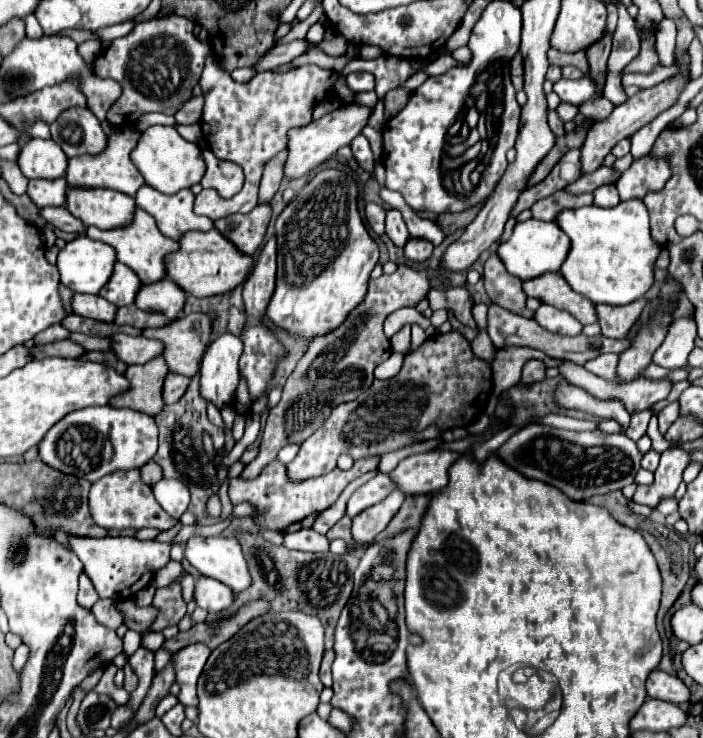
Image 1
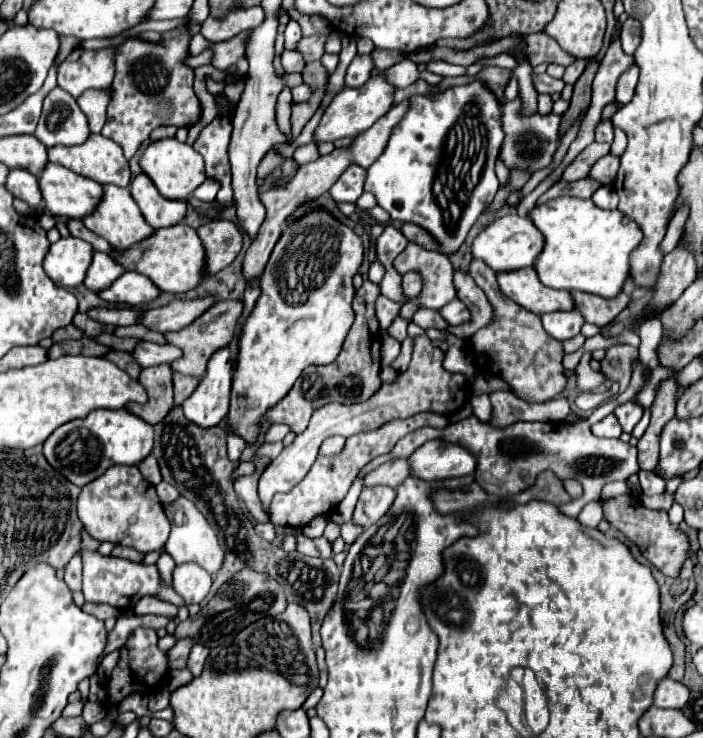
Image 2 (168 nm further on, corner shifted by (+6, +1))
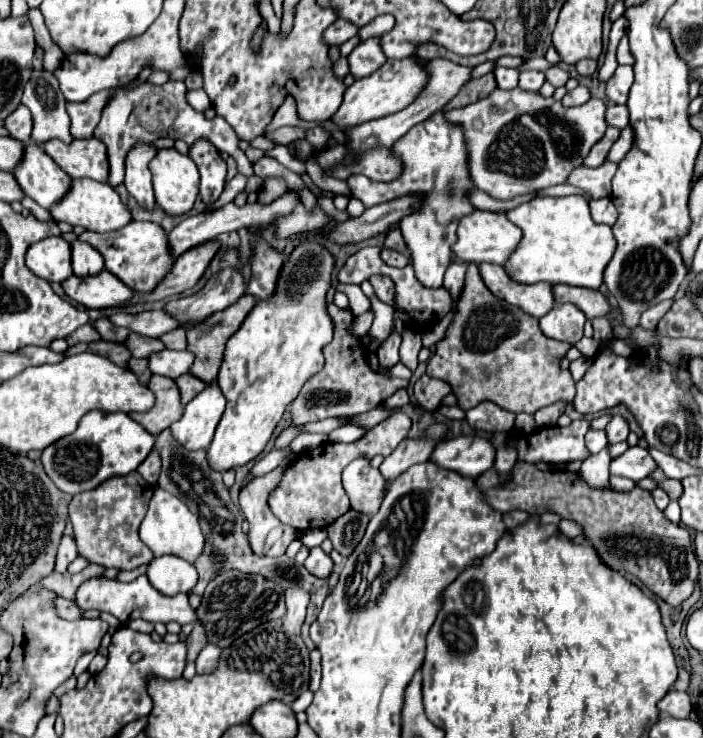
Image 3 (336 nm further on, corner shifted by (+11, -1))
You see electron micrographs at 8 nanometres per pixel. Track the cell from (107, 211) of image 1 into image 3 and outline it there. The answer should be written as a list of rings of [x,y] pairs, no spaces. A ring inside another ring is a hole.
[[[25,144],[23,158],[15,166],[13,176],[21,190],[43,208],[51,208],[67,190],[69,176],[53,164],[45,150],[37,144]]]

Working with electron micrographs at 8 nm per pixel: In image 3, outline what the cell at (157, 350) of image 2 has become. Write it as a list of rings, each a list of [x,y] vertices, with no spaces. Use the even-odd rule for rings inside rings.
[[[165,350],[165,352],[159,352],[157,356],[149,358],[149,368],[153,374],[177,380],[179,376],[189,372],[193,362],[195,362],[195,356],[189,350],[183,350],[183,352]]]

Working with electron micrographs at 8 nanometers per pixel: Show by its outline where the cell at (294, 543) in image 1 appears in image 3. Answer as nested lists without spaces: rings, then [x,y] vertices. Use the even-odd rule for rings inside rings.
[[[311,548],[309,558],[303,564],[313,576],[327,580],[329,574],[333,572],[333,560],[329,558],[329,554],[325,554],[321,548]]]

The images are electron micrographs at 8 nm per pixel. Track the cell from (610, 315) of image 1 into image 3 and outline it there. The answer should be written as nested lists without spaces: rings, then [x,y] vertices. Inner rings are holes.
[[[553,284],[553,298],[555,304],[571,302],[583,310],[583,314],[591,320],[597,316],[605,316],[609,312],[609,302],[599,290],[569,286],[569,284]]]

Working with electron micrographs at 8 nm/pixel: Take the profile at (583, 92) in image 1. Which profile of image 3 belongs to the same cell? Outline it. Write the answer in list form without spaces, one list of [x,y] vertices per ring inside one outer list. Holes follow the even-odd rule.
[[[523,70],[521,76],[519,76],[519,86],[521,86],[521,90],[539,90],[543,82],[545,82],[545,74],[543,74],[543,72]]]

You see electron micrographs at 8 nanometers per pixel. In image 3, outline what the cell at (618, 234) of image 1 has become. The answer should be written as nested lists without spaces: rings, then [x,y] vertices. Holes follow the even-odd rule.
[[[583,196],[533,198],[509,210],[507,218],[523,232],[519,246],[503,266],[511,280],[521,284],[573,284],[593,290],[603,284],[603,270],[613,256],[615,240],[609,226],[593,222],[589,204]]]

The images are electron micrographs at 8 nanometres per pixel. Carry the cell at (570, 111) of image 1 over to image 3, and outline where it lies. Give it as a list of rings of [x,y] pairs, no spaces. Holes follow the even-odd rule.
[[[577,86],[575,90],[571,90],[571,92],[565,94],[563,104],[565,104],[565,106],[581,106],[581,104],[589,102],[589,98],[591,98],[589,88],[587,88],[587,86]]]

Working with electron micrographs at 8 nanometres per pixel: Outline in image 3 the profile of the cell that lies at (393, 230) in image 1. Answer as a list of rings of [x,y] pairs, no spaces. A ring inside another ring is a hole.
[[[387,248],[381,250],[381,258],[389,266],[405,266],[405,260],[409,260],[407,256],[403,256],[403,254],[395,252],[395,250],[387,250]]]

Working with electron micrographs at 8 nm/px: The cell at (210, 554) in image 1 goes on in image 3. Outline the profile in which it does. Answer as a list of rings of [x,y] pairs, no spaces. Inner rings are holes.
[[[157,488],[153,492],[147,516],[139,526],[139,538],[143,540],[145,546],[149,546],[149,550],[155,556],[173,554],[173,556],[179,556],[189,562],[193,562],[199,556],[199,552],[203,550],[203,544],[205,544],[197,516],[189,508],[185,508],[185,504],[181,500],[177,500],[173,494],[165,492],[161,488]]]

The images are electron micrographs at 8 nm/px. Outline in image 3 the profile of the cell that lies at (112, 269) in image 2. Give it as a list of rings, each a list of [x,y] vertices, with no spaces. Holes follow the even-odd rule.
[[[73,240],[71,254],[73,254],[73,258],[71,258],[73,274],[77,274],[77,276],[93,276],[103,268],[101,254],[87,242]]]

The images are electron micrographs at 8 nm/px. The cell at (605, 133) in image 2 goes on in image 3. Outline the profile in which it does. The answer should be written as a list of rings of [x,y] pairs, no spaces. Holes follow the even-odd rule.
[[[495,88],[489,96],[465,108],[447,110],[443,112],[443,116],[449,124],[463,128],[465,142],[467,142],[467,168],[469,168],[471,182],[477,188],[489,192],[491,196],[497,196],[499,200],[511,200],[513,196],[519,196],[525,192],[563,184],[575,168],[583,166],[585,156],[603,138],[607,130],[605,110],[607,106],[599,98],[591,98],[583,106],[565,108],[555,98],[543,98],[539,92],[521,90],[521,88],[511,88],[511,90]]]

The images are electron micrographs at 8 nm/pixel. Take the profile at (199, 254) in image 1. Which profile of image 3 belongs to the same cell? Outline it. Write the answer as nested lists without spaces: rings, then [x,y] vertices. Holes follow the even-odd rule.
[[[131,220],[119,230],[105,234],[83,232],[79,238],[89,242],[95,250],[99,250],[105,260],[105,268],[111,274],[115,274],[133,292],[143,292],[143,294],[151,292],[157,286],[157,280],[161,280],[161,276],[165,276],[165,272],[173,266],[173,258],[169,256],[169,246],[167,246],[167,234],[163,232],[161,226],[153,222]]]

